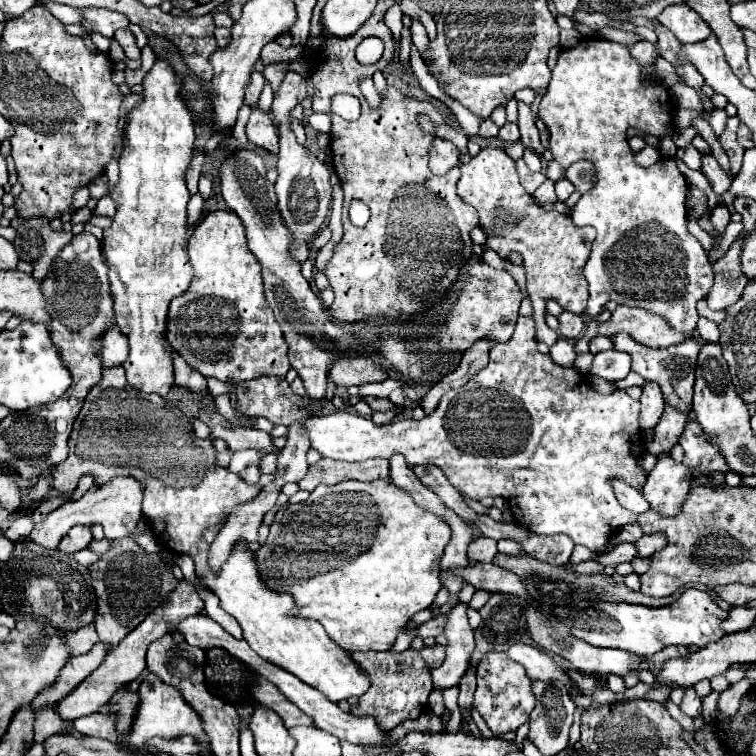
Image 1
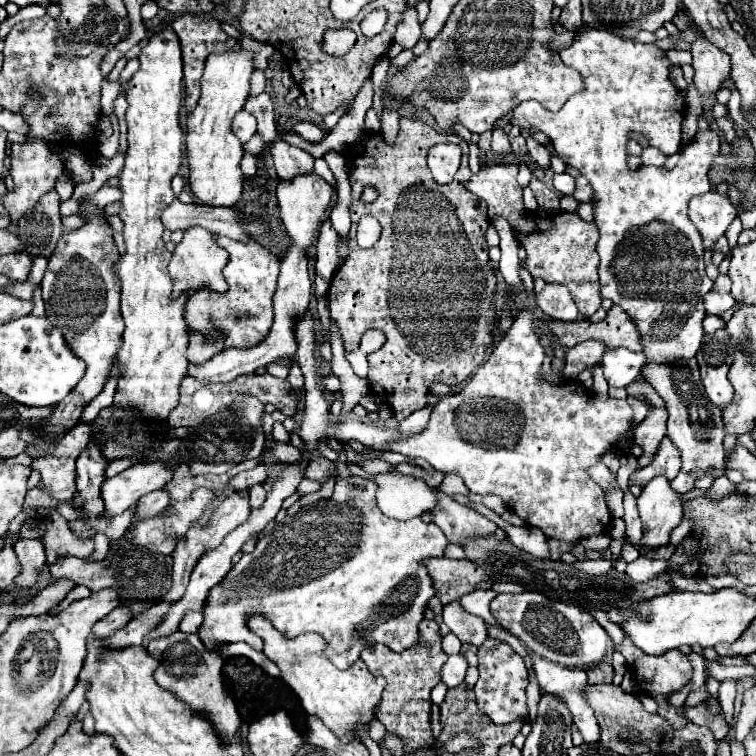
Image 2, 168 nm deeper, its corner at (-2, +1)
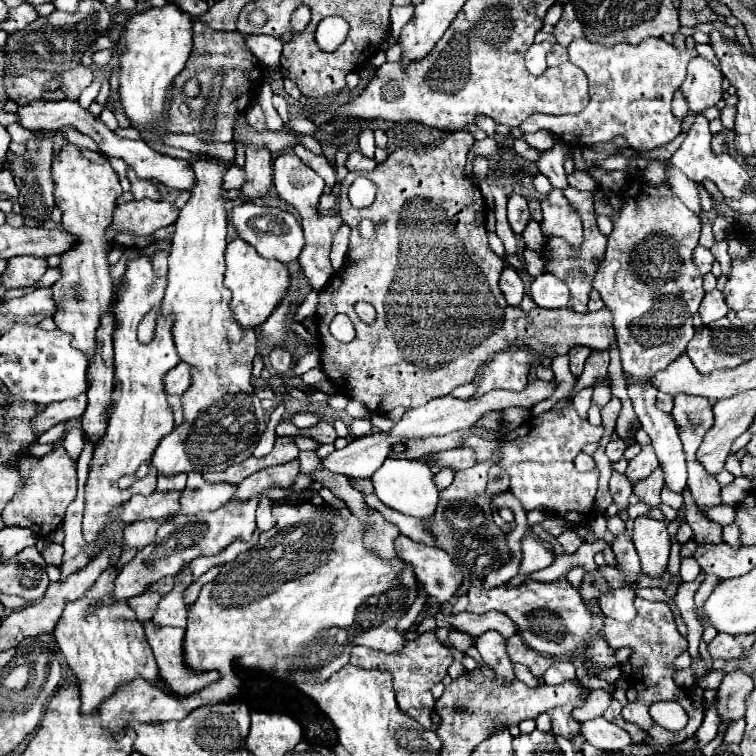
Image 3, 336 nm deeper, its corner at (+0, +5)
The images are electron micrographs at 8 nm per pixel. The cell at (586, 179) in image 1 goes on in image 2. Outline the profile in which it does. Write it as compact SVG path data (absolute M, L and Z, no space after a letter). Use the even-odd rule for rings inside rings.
M580 175L576 177L576 191L574 191L574 197L582 203L582 201L590 201L590 185L586 183L586 179Z

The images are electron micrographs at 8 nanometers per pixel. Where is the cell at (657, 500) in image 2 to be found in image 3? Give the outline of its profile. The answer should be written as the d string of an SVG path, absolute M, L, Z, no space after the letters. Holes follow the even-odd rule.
M636 517L632 541L640 555L642 571L652 579L662 579L668 567L670 553L670 535L666 531L666 521Z

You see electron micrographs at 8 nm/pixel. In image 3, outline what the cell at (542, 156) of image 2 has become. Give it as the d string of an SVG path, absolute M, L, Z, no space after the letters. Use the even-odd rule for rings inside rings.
M556 143L552 149L544 151L540 161L536 163L538 171L542 175L546 175L550 179L552 187L556 187L556 189L566 189L568 187L568 179L566 179L566 171L564 171L566 155L572 155L572 151L566 149L562 143Z

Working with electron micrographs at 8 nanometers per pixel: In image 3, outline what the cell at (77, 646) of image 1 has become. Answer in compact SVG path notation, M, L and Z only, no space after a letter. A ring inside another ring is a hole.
M148 591L148 593L140 595L140 597L128 599L128 603L130 603L130 607L134 609L136 619L142 623L142 621L154 617L154 611L156 611L160 599L162 599L162 595L160 595L158 591Z

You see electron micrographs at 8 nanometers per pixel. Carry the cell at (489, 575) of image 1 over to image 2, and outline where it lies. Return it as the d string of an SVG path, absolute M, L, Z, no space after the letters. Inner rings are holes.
M428 557L426 567L434 581L436 597L442 601L442 605L472 593L478 583L490 579L482 565L474 565L474 561L468 559L458 561L448 557Z

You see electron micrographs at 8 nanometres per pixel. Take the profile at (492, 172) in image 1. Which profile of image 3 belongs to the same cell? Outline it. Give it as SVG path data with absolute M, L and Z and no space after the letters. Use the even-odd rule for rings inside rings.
M568 187L568 189L564 189L564 195L568 197L568 201L572 201L572 205L580 213L580 217L584 217L584 245L580 249L572 249L572 247L568 247L566 241L560 241L558 237L550 237L546 243L544 257L548 259L548 271L552 271L556 277L560 277L568 285L570 299L567 307L575 312L588 313L587 304L590 299L588 295L592 291L592 277L596 275L594 259L604 257L606 237L600 233L600 229L596 225L596 211L594 211L594 195L592 193Z

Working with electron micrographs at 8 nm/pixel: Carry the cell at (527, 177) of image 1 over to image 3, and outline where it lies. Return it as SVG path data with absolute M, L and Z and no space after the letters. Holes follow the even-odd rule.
M530 221L528 227L522 233L524 239L524 249L532 249L532 251L542 251L546 245L546 237L540 231L540 225L536 221Z

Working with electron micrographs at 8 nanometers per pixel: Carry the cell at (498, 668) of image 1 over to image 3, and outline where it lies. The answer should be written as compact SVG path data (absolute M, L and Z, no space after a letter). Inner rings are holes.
M486 631L484 635L478 637L476 649L480 651L486 667L494 669L498 679L496 683L510 685L514 681L514 671L512 671L512 661L508 659L504 637L496 631Z

